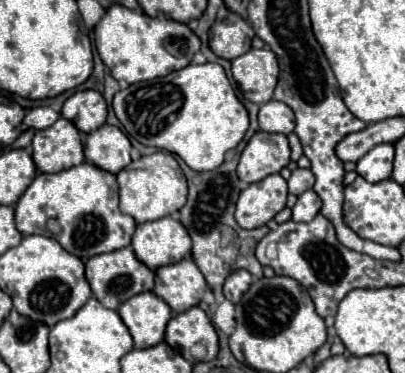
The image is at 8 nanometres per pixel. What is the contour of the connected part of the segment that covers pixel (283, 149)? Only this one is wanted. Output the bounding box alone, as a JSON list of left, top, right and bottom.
[237,132,289,182]

